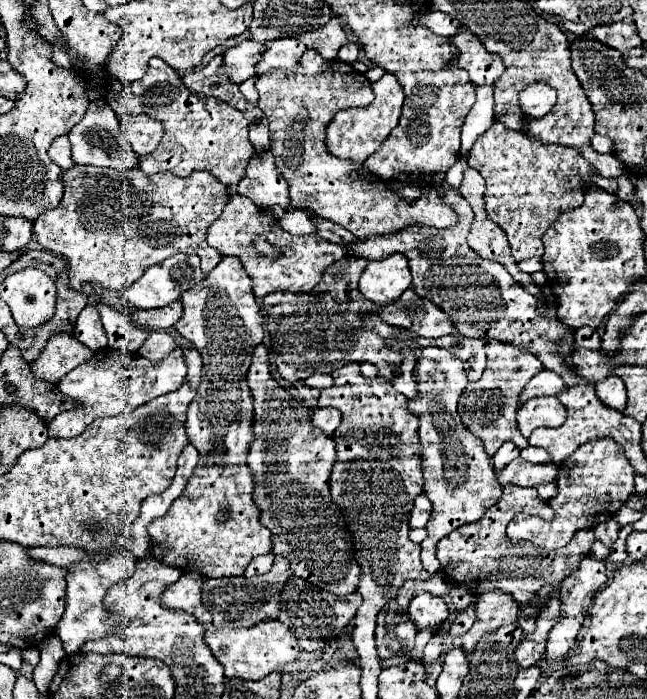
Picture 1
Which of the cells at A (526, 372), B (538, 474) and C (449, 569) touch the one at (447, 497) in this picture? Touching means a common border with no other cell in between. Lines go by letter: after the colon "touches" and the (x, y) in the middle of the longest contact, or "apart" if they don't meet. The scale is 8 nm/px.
A: touches (468, 428)
B: touches (496, 480)
C: touches (460, 526)

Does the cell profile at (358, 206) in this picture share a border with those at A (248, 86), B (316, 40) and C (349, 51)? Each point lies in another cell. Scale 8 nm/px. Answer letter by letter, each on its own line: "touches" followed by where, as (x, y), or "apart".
A: touches (256, 90)
B: touches (320, 54)
C: touches (344, 61)

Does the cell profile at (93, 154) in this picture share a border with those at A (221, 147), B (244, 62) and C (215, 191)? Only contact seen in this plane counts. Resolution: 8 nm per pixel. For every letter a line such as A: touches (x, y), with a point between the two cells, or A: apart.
A: touches (111, 107)
B: apart
C: touches (105, 167)

